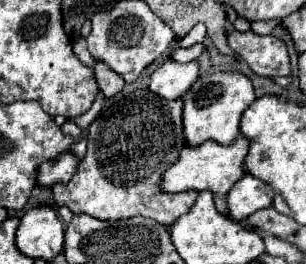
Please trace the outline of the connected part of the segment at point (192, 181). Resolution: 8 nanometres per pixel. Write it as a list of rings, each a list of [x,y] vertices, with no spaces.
[[[238,136],[232,144],[222,146],[216,142],[206,142],[200,148],[182,148],[178,160],[162,174],[160,190],[162,192],[186,192],[186,190],[210,190],[214,194],[214,204],[220,214],[226,214],[226,194],[236,180],[244,174],[242,160],[246,158],[248,142],[244,136]]]

